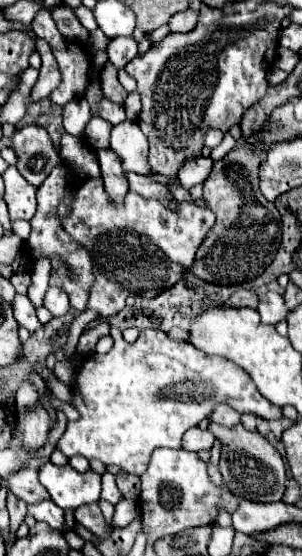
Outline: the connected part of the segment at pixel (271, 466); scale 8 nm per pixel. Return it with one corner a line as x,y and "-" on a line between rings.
217,423
209,425
209,431
223,443
223,453
221,453
221,463
219,471
223,475
225,487
247,501
281,501
285,493
285,463
279,455
279,451
257,431
247,431
243,425
237,427
221,427

